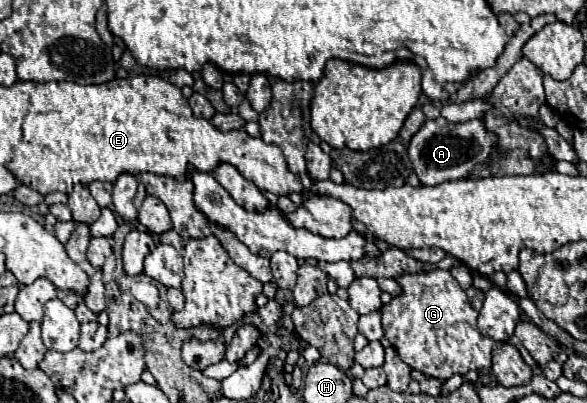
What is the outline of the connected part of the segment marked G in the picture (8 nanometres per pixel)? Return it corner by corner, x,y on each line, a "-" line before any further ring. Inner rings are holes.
436,269
430,273
404,273
396,277
396,281
402,287
402,295
394,297
380,311
384,335
400,353
404,363
424,375
444,381
456,373
464,375
472,369
490,373
492,351
498,343
480,335
476,325
478,311
472,309
464,289
448,271

